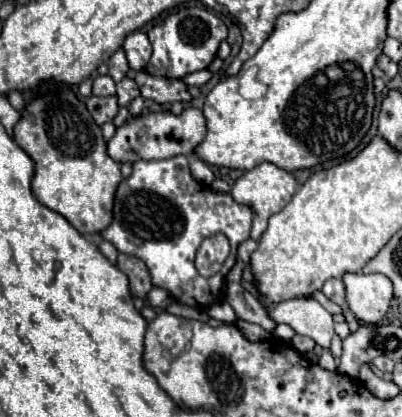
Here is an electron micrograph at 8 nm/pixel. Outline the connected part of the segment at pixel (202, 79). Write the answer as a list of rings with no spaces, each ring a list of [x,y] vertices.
[[[205,68],[205,70],[201,70],[201,72],[193,72],[193,74],[185,76],[183,80],[185,80],[189,86],[203,86],[203,84],[207,84],[211,78],[213,78],[213,72]]]

